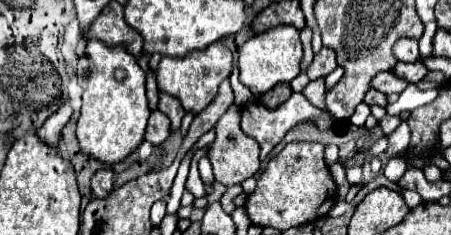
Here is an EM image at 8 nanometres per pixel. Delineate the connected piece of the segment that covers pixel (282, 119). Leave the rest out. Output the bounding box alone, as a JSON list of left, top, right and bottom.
[241,93,331,161]

